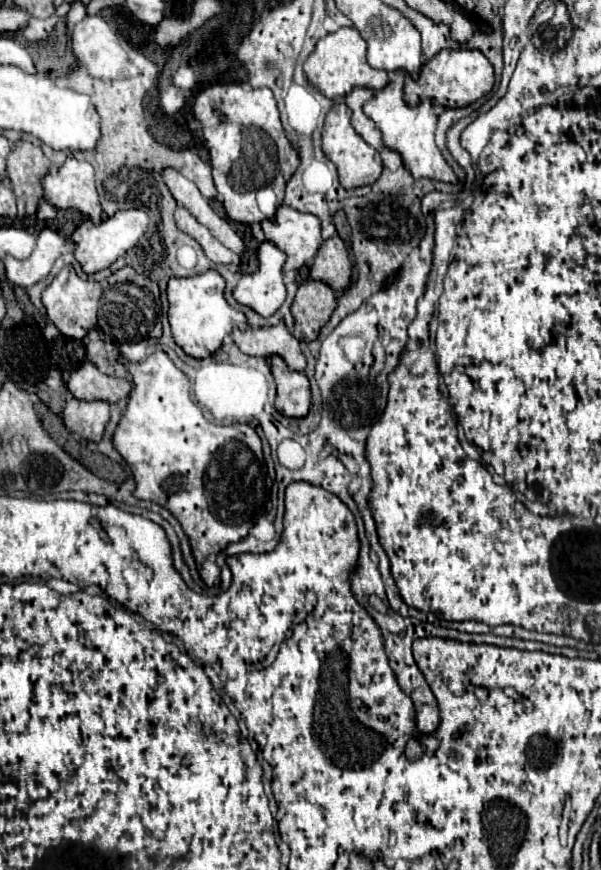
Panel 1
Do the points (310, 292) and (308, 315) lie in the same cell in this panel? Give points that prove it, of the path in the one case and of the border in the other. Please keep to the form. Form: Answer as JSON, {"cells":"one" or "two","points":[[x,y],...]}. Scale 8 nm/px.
{"cells":"one","points":[[308,304]]}

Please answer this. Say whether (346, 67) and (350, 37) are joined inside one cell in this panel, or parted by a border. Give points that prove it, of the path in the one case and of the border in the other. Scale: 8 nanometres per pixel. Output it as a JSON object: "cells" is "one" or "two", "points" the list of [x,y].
{"cells":"one","points":[[348,66]]}

